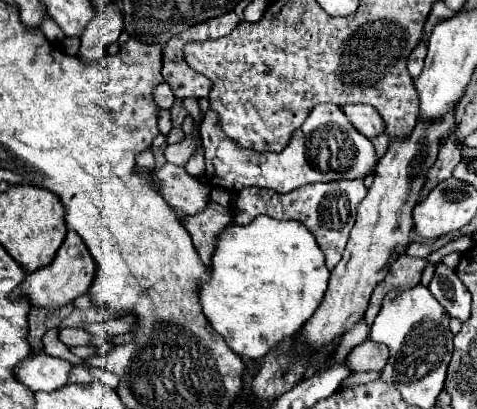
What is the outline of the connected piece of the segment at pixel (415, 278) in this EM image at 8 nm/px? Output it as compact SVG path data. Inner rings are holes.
M401 254L397 258L395 264L391 264L389 268L389 274L383 282L379 282L379 286L373 290L371 294L371 302L369 302L369 308L365 312L365 320L367 324L373 324L379 308L381 308L381 302L383 302L383 296L393 290L393 288L413 288L421 282L421 272L425 270L427 266L427 258L411 258L411 256L405 256Z

